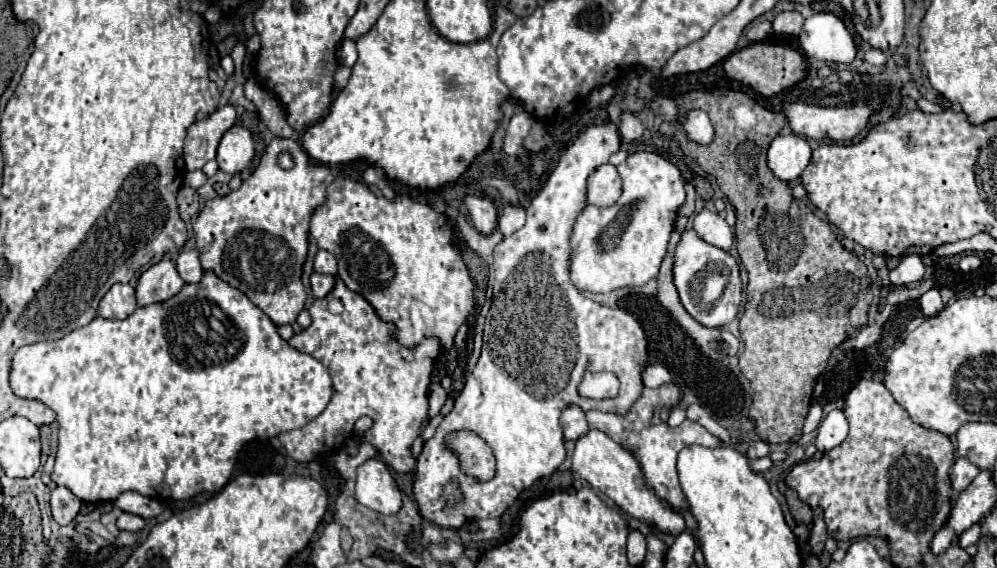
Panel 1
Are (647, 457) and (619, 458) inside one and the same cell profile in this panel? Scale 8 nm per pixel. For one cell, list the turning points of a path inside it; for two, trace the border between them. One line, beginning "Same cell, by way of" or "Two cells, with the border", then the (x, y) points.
Two cells, with the border (606, 434), (622, 445), (624, 449), (629, 449), (633, 452), (648, 485)

